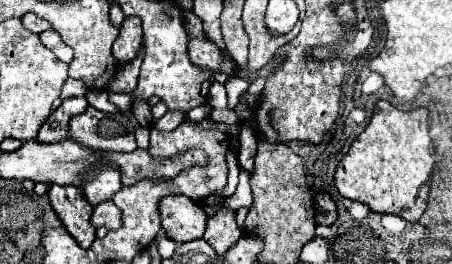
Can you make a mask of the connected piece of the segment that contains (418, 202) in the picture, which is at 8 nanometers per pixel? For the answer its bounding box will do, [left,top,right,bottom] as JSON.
[334,102,434,222]

